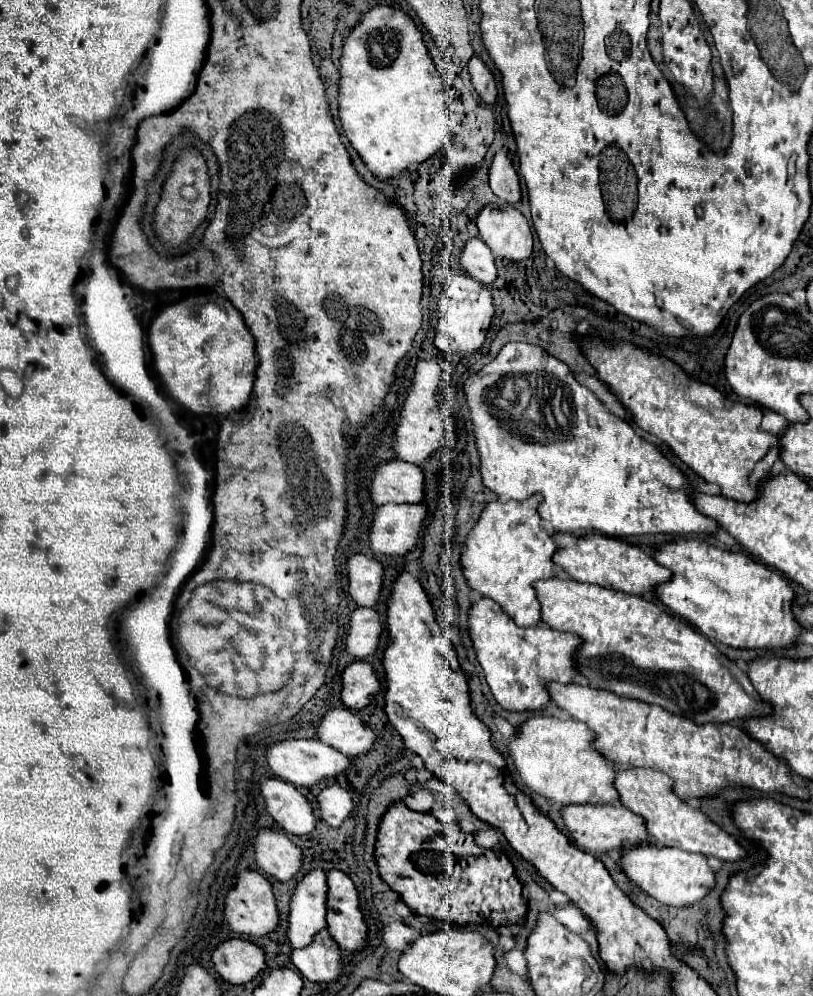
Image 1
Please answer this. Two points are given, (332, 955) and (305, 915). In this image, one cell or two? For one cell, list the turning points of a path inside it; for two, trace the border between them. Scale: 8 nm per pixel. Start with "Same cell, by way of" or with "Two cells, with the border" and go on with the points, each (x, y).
Two cells, with the border (292, 950), (304, 949), (304, 946), (309, 946), (312, 943), (312, 938), (315, 938), (315, 935), (319, 933), (320, 930), (328, 928)

